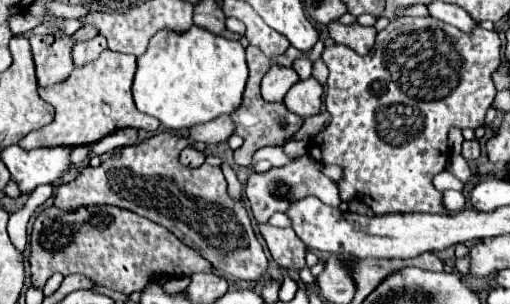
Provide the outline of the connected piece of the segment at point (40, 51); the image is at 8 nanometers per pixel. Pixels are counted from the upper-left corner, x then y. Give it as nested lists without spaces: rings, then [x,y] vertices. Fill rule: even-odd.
[[[32,34],[30,46],[34,54],[38,85],[42,88],[64,82],[66,76],[70,76],[70,72],[74,70],[74,62],[70,56],[74,44],[70,38],[48,38]]]

